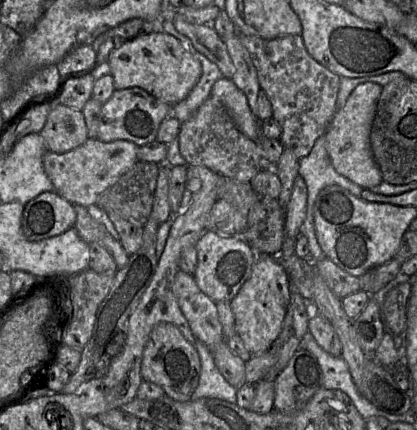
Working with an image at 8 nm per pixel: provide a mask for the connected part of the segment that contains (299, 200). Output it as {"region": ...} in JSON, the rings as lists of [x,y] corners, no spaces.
{"region":[[[303,178],[295,179],[291,198],[285,208],[286,237],[297,238],[302,234],[302,225],[306,218],[308,190]]]}

